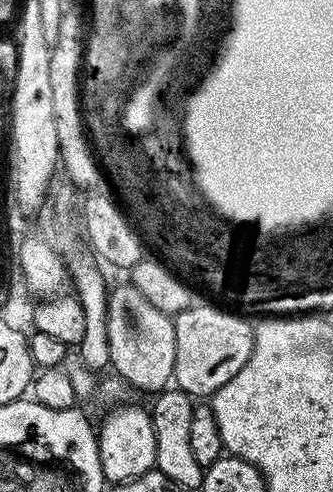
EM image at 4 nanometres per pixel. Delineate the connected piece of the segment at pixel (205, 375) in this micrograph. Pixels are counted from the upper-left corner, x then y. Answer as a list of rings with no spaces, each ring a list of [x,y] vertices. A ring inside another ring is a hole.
[[[194,302],[187,310],[178,312],[173,317],[175,326],[175,370],[173,380],[180,391],[187,393],[191,398],[209,398],[213,393],[223,387],[253,355],[253,337],[255,335],[254,325],[248,324],[241,316],[236,316],[233,312],[224,312],[221,308],[216,308],[213,304],[200,304]]]

